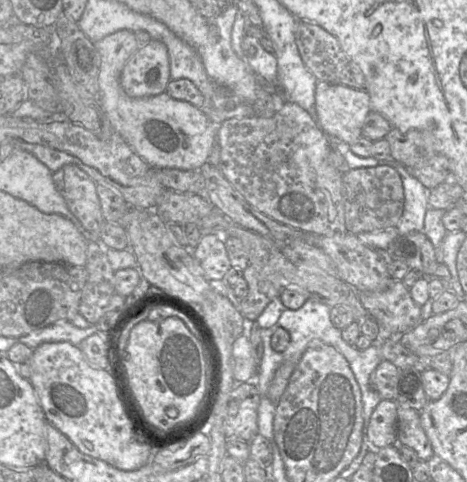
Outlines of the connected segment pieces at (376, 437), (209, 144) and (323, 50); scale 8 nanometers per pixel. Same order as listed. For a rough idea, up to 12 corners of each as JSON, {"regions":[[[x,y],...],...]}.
{"regions":[[[382,399],[367,430],[374,449],[397,441],[397,407]],[[119,30],[94,46],[113,129],[158,169],[198,170],[217,143],[202,109],[120,83],[140,48]],[[297,19],[295,39],[318,81],[366,89],[336,37]]]}

